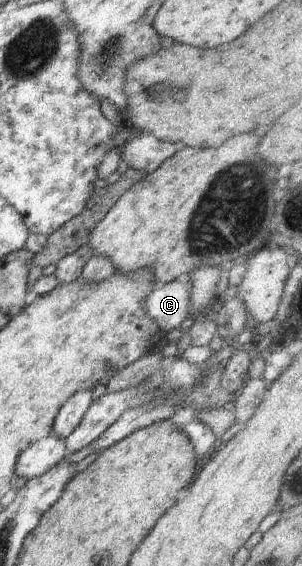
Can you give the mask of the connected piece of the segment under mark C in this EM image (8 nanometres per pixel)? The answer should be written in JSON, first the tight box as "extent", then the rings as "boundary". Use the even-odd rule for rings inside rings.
{"extent":[144,281,191,333],"boundary":[[[191,281],[160,284],[144,302],[147,314],[163,333],[182,328],[190,323]]]}

